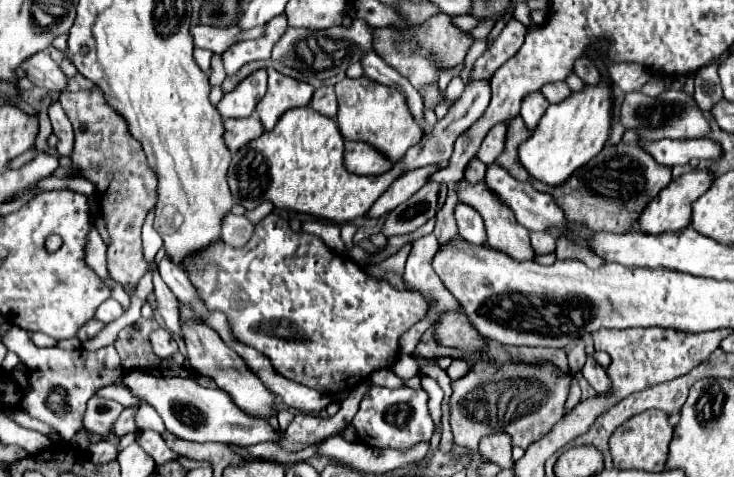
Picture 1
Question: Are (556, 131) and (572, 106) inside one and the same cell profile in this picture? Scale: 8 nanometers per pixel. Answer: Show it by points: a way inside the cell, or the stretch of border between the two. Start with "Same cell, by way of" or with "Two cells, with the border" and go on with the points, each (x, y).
Same cell, by way of (563, 119)

